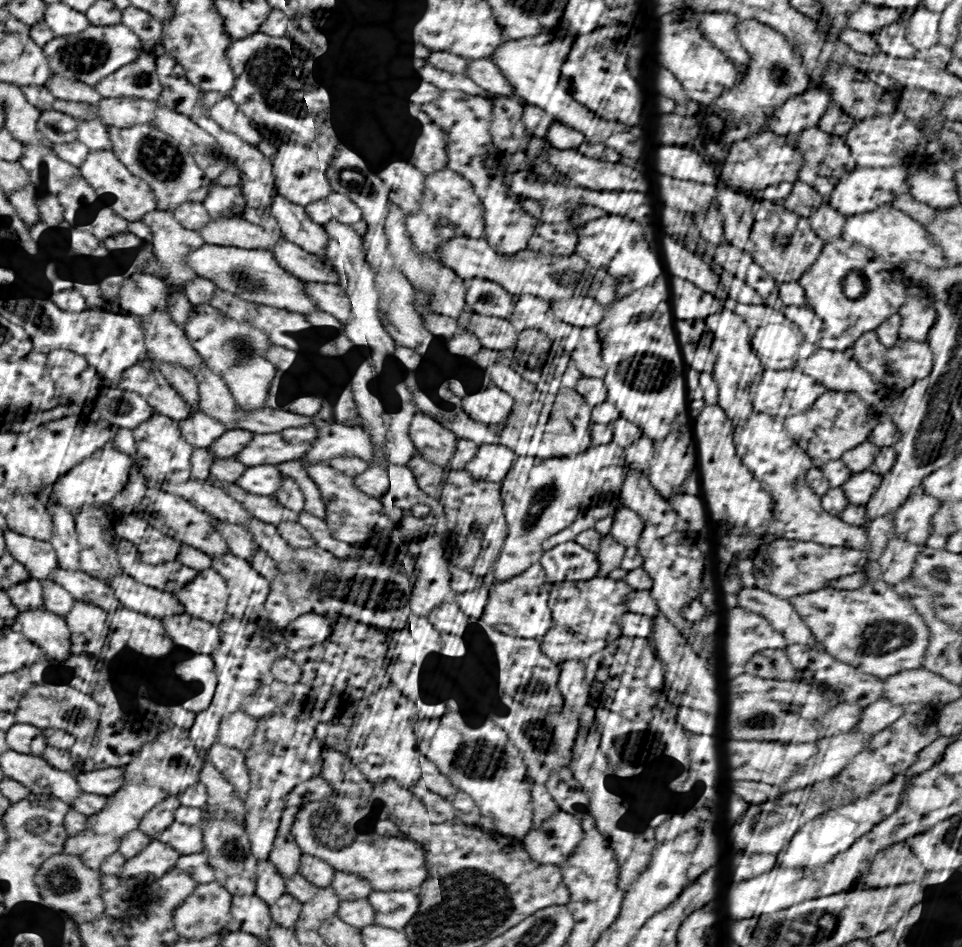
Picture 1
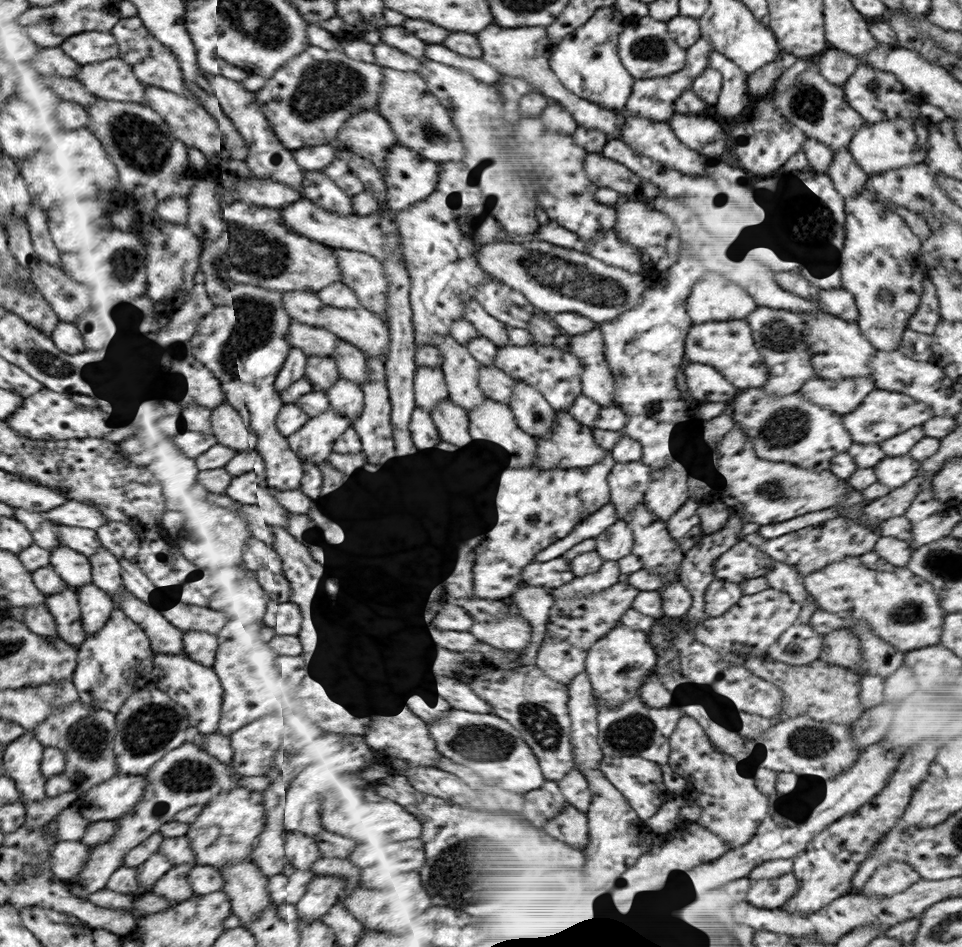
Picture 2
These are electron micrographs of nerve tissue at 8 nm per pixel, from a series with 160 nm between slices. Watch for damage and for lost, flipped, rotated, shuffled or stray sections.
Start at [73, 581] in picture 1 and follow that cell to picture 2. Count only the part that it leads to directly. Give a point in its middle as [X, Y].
[166, 640]

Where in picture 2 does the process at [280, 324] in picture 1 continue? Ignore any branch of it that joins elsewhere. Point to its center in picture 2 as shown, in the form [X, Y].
[367, 332]

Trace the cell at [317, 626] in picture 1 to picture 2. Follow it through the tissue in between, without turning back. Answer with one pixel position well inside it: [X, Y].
[287, 621]

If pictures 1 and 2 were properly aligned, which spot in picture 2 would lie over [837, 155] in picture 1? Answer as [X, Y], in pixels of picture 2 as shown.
[845, 119]

